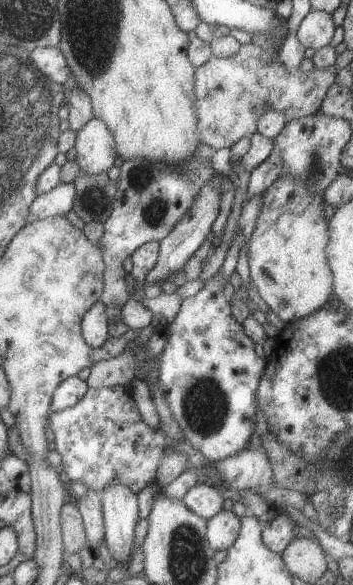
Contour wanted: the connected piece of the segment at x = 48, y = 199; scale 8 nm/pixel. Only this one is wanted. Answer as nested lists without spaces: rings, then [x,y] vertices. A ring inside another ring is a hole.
[[[60,183],[51,191],[37,195],[28,213],[37,219],[65,216],[72,209],[76,193],[74,183]]]

